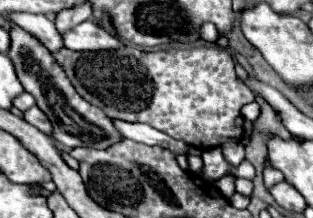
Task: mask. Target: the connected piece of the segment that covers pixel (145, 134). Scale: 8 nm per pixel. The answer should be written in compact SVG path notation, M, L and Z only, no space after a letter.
M112 120L112 122L116 124L116 130L122 134L122 138L130 138L134 142L142 142L142 144L150 144L150 146L162 146L162 148L172 150L174 154L186 154L188 144L174 140L148 124L140 124L140 122L132 124L132 122L124 122L124 120Z

